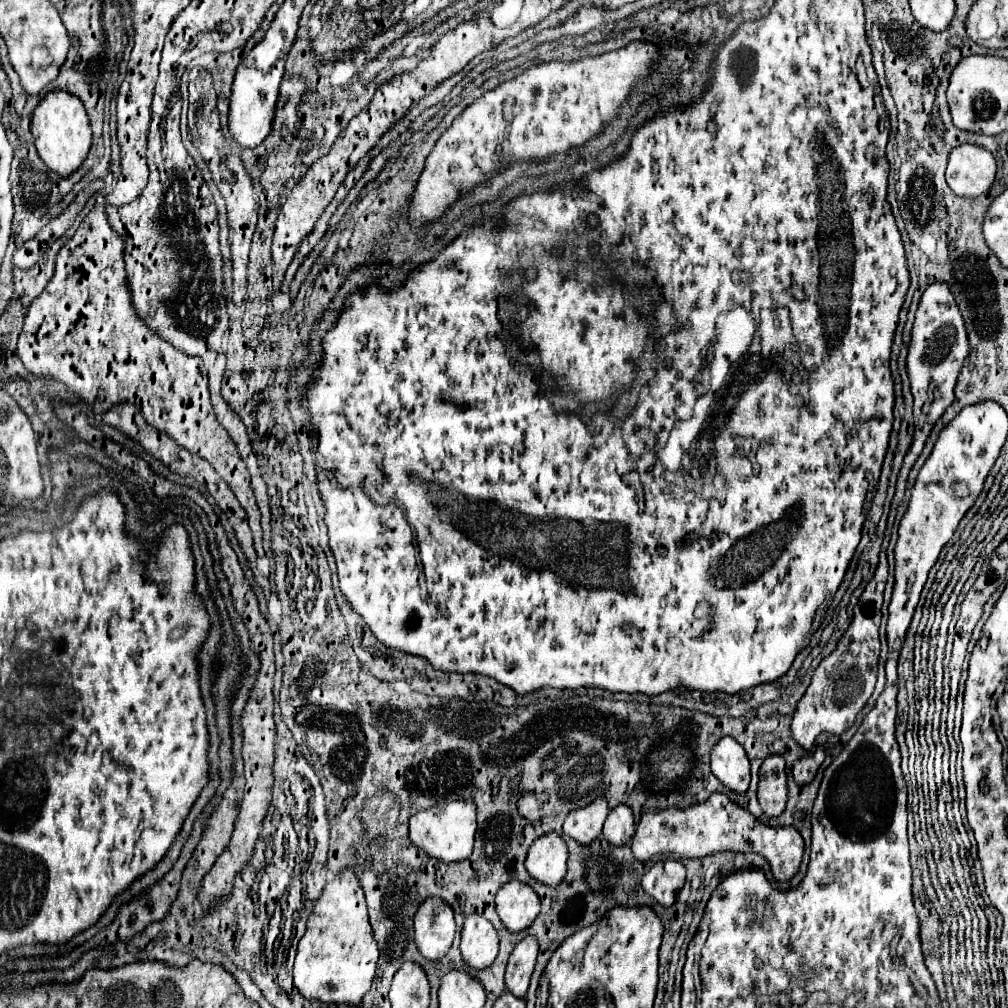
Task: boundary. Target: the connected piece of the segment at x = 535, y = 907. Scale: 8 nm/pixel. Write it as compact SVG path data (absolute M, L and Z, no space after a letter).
M510 880L496 894L496 912L512 932L528 928L540 912L540 898L530 884Z

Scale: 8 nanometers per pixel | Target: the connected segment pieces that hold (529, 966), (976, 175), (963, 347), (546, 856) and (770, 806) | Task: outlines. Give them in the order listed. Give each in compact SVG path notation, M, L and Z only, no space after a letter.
M526 936L516 944L510 954L508 968L506 968L506 988L514 996L524 996L530 984L530 976L534 972L538 956L538 940L534 936Z
M960 144L952 148L946 166L946 180L954 194L976 198L986 194L996 176L994 156L978 144Z
M944 282L930 284L916 310L916 320L912 328L912 340L906 356L906 370L910 378L910 388L914 396L914 430L920 434L922 426L932 428L936 420L954 400L954 386L960 368L968 356L968 336L964 320L960 316L958 304Z
M548 832L532 842L532 848L526 856L526 870L538 882L548 886L560 884L566 872L568 848L560 834Z
M770 754L760 766L758 782L758 802L768 816L780 816L786 800L786 762L780 754Z

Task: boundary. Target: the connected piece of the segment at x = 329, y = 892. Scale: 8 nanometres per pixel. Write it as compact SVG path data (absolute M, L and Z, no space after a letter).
M344 868L330 876L308 916L306 932L298 942L294 960L294 984L308 1000L360 1004L374 980L376 960L378 946L368 922L360 880L352 868Z

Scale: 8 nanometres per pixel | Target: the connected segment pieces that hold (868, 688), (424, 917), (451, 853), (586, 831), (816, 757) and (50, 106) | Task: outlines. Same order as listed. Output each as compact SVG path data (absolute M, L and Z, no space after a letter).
M880 552L880 564L876 568L874 578L866 584L862 596L858 598L854 610L852 610L852 622L848 630L840 636L836 650L826 656L818 668L812 674L812 682L806 688L804 696L798 702L794 720L792 720L792 736L810 750L814 738L820 732L830 732L830 734L842 734L846 732L854 720L856 714L864 708L868 702L874 684L876 684L876 666L878 666L878 654L880 654L880 638L878 638L878 628L880 628L880 606L882 606L882 594L884 594L884 584L888 576L888 562L886 562L886 552Z
M428 896L414 914L414 940L426 960L444 956L454 940L454 912L452 906L438 898Z
M454 800L436 804L410 816L410 840L428 856L442 862L460 862L472 854L476 834L476 804L472 800Z
M598 796L594 802L572 810L564 820L564 834L574 838L580 844L590 844L604 826L608 816L606 796Z
M820 744L820 746L816 746L816 750L814 750L812 756L800 758L800 760L796 760L796 762L792 764L792 776L794 776L794 780L796 780L800 786L808 784L808 782L814 778L816 770L820 768L822 762L824 762L824 746Z
M52 90L44 96L44 100L32 114L30 128L42 162L62 178L68 178L72 172L76 172L90 152L92 130L90 120L86 116L86 108L78 96L66 90Z

